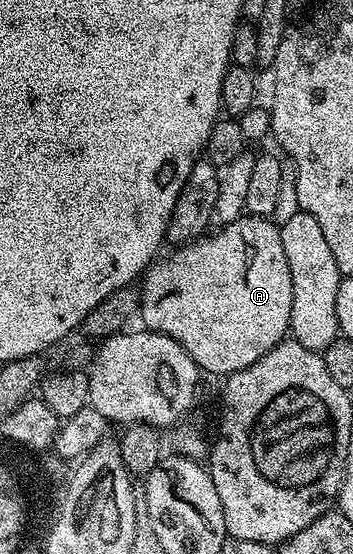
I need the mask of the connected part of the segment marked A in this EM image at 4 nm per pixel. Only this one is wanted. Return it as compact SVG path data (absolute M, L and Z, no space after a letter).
M243 215L220 227L217 233L209 232L179 246L165 261L149 265L142 277L144 286L139 286L138 292L140 305L228 305L228 311L220 315L166 315L166 319L162 317L160 333L177 341L205 374L231 375L262 359L266 351L289 336L292 284L280 230L269 218Z

